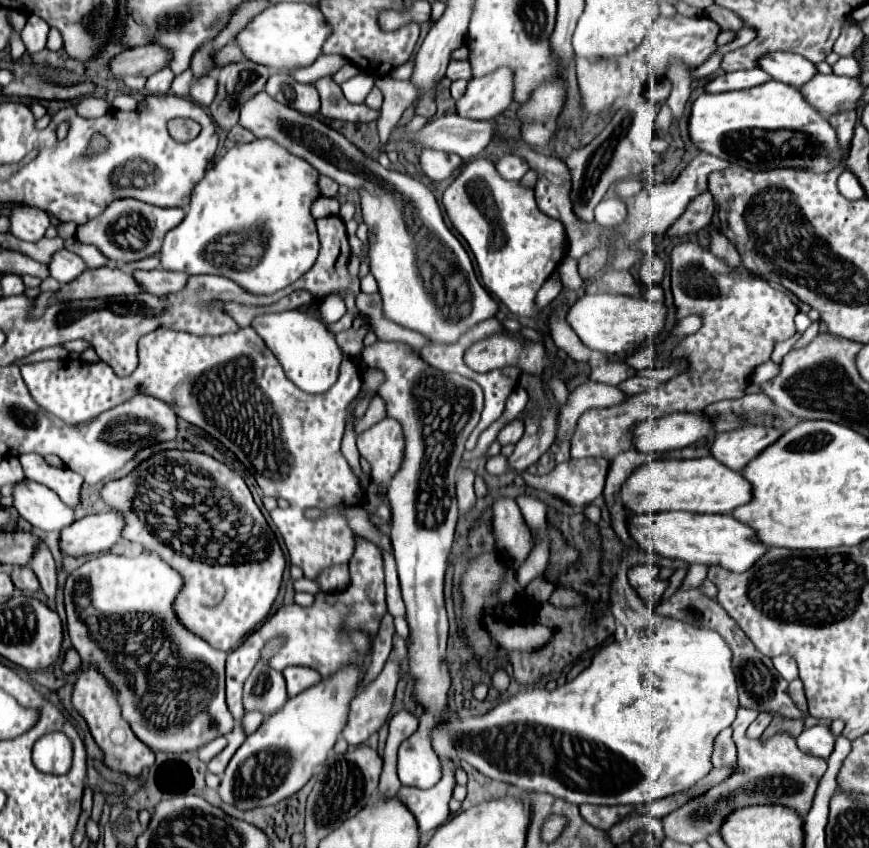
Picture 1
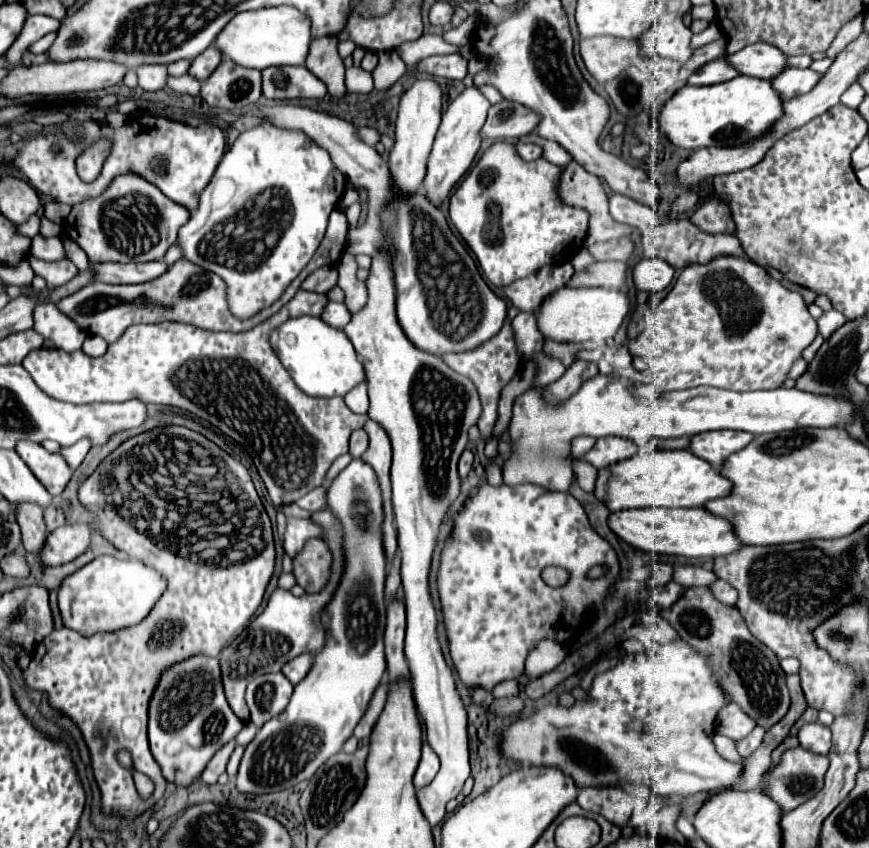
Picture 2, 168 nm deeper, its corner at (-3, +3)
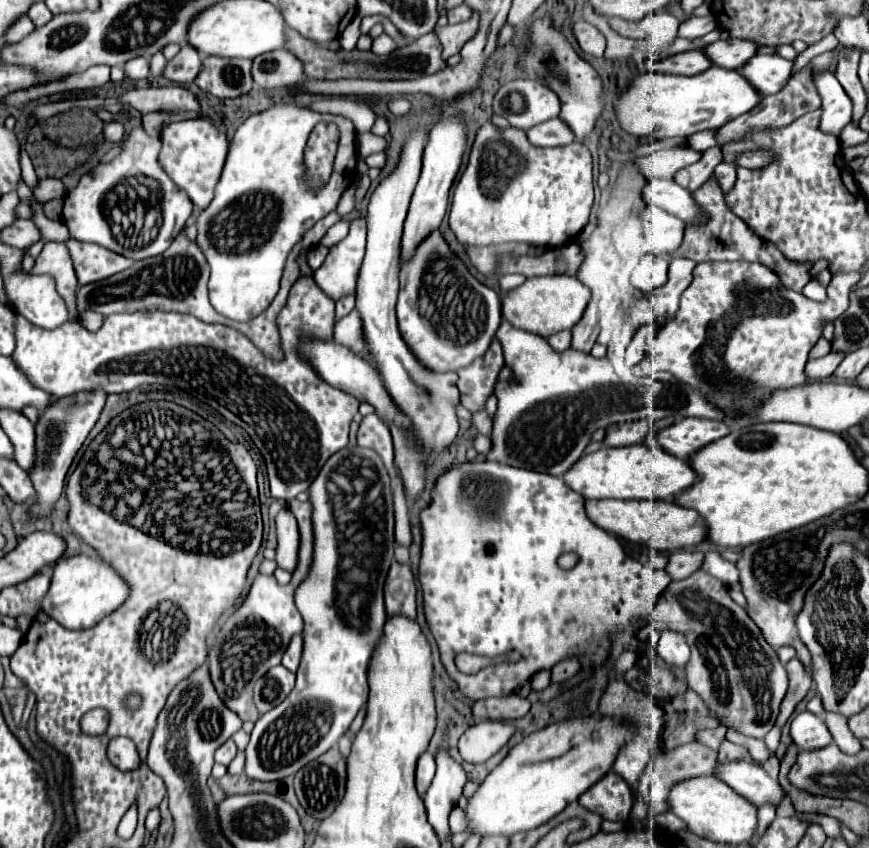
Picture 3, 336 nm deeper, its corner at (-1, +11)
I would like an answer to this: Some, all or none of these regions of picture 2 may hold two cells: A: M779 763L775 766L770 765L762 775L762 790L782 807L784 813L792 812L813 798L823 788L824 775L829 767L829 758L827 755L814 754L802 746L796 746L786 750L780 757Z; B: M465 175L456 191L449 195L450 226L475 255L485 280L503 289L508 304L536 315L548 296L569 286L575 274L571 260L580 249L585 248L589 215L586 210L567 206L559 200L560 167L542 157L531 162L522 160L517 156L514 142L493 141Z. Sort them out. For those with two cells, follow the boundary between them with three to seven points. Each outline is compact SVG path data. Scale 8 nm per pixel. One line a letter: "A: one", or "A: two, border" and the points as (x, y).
A: one
B: two, border (570, 262), (543, 265), (525, 277), (516, 279), (503, 289)

